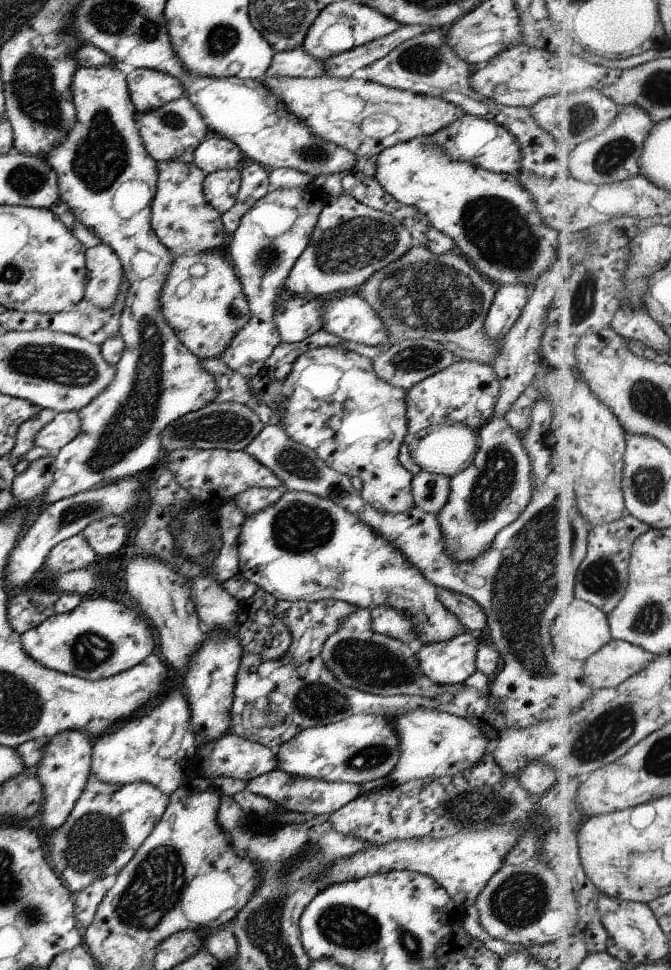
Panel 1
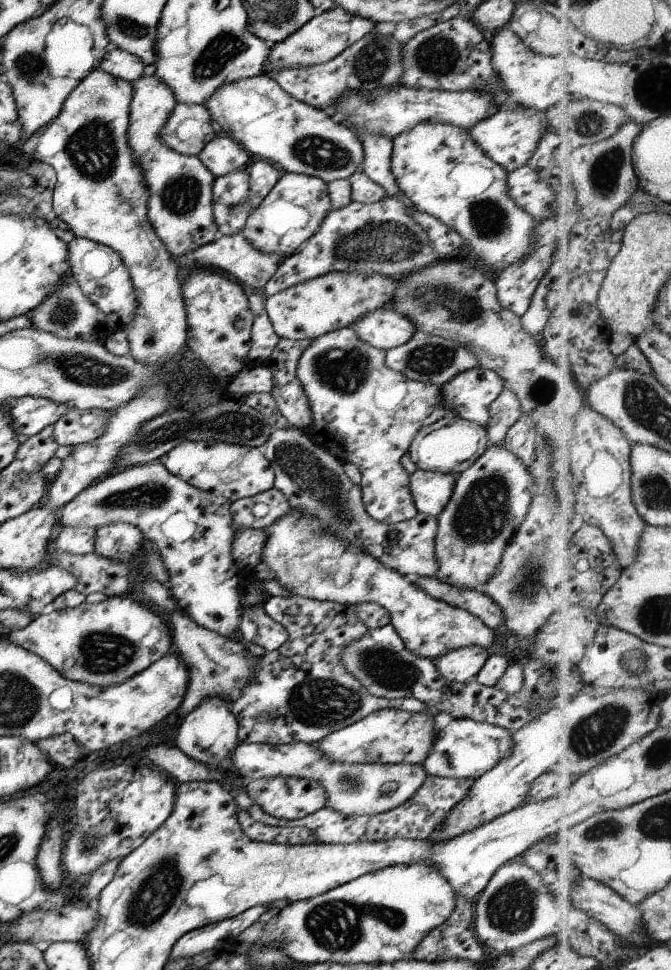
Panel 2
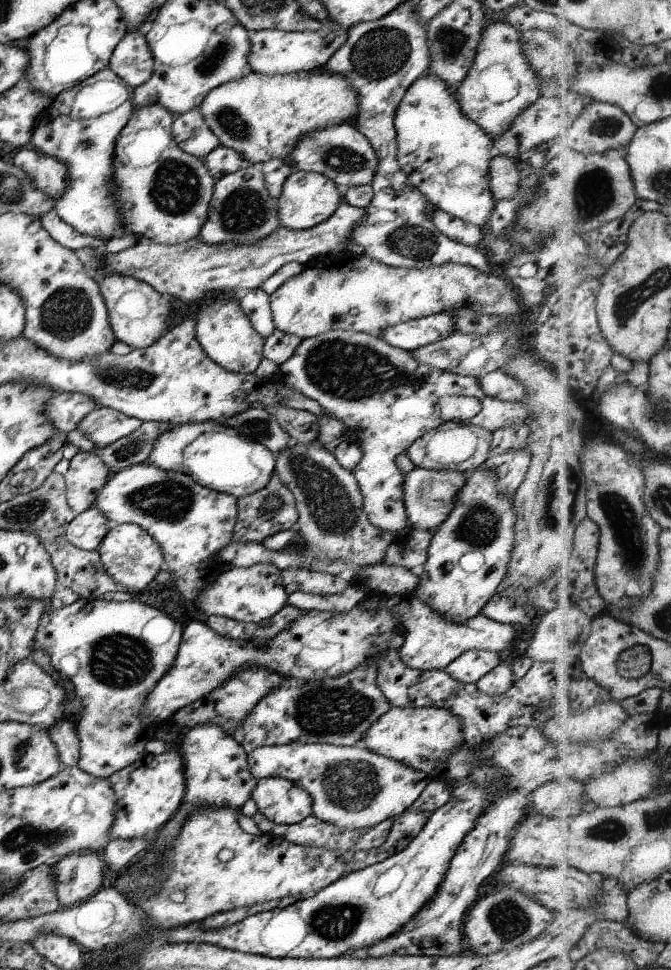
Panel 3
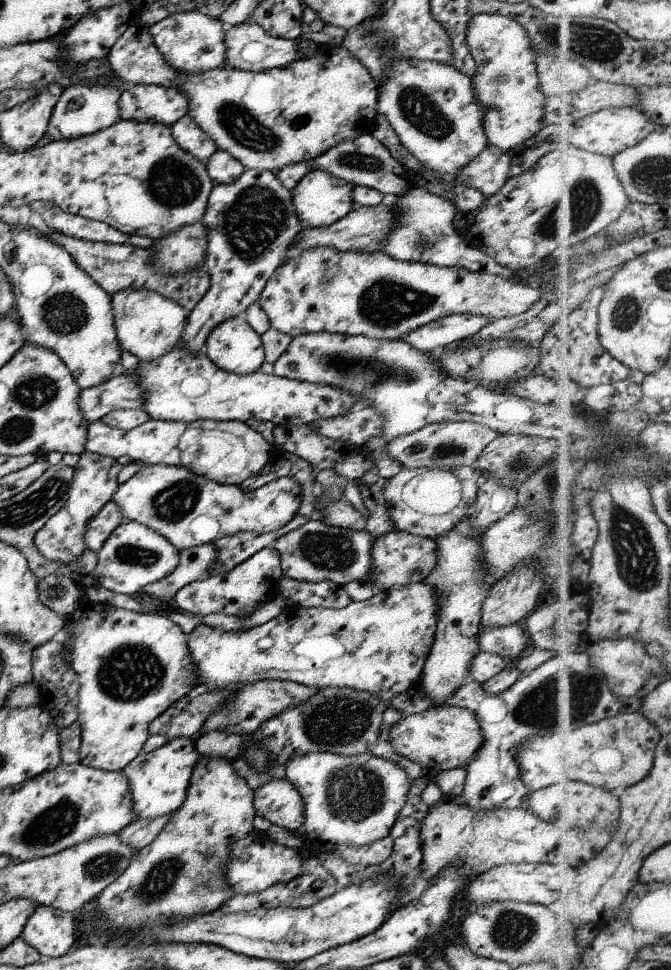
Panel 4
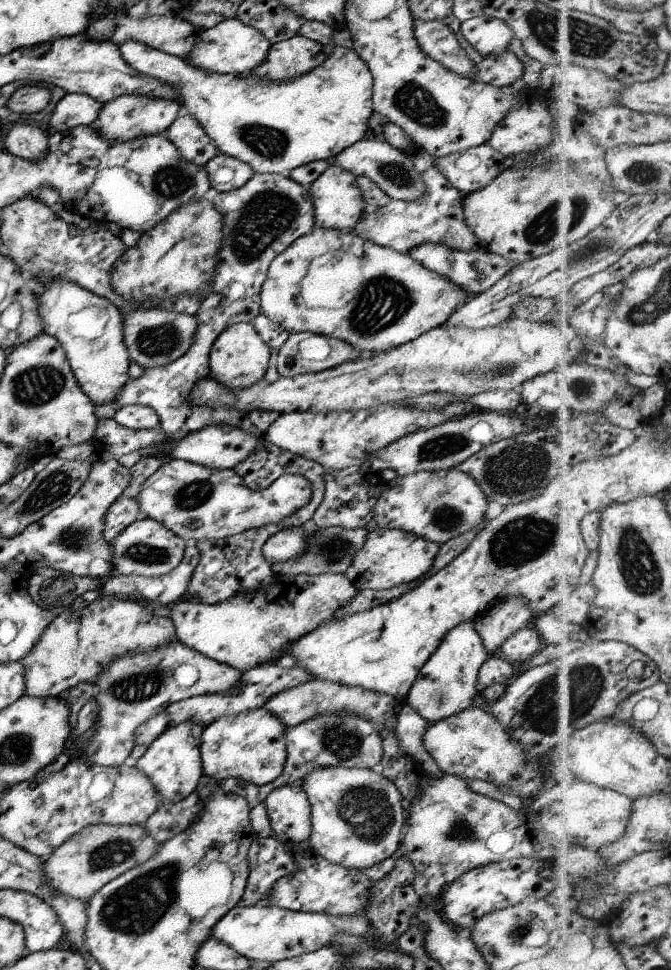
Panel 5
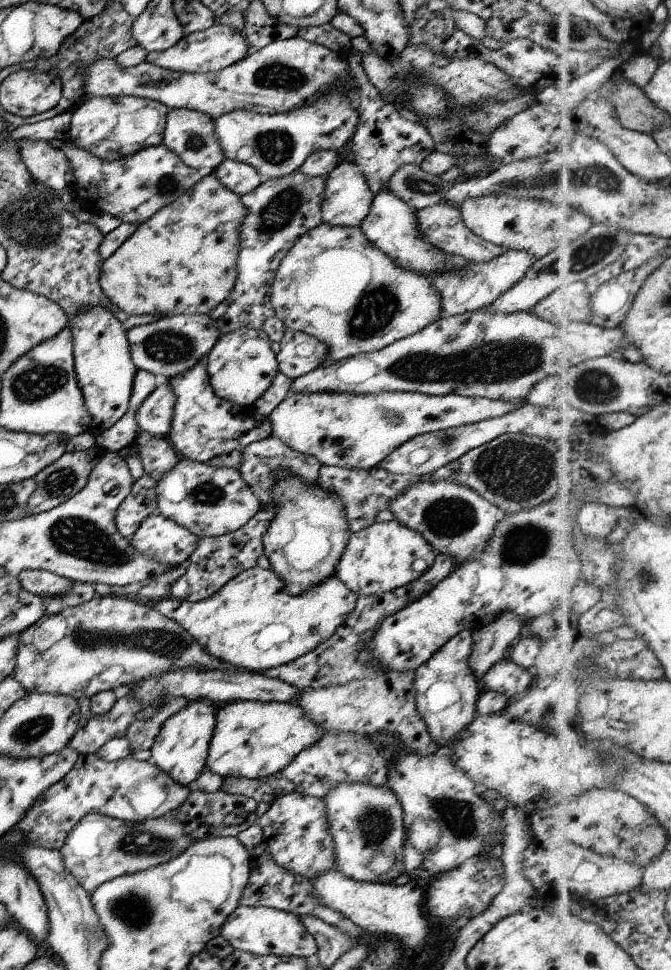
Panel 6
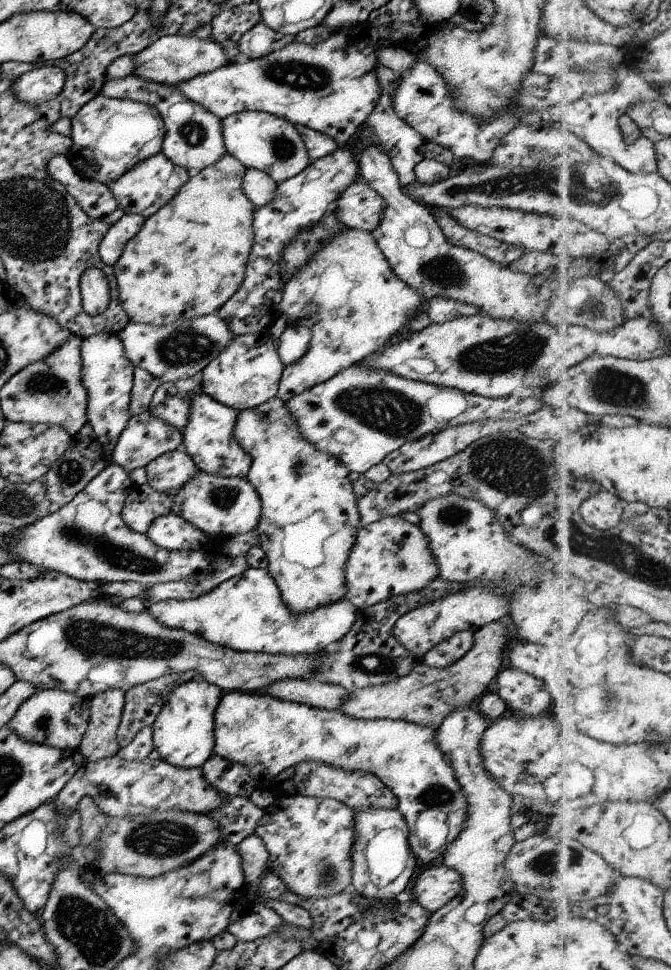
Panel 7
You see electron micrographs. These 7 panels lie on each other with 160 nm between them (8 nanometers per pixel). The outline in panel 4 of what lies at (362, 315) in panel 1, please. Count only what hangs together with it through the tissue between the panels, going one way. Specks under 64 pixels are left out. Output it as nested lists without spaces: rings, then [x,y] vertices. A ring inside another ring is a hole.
[[[447,315],[407,333],[401,340],[422,353],[428,353],[469,339],[489,322],[483,315]]]

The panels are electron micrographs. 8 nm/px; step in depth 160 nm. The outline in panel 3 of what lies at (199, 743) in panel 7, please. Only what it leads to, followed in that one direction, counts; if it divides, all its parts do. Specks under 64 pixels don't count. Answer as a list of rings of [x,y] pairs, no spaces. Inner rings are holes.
[[[175,750],[153,755],[144,752],[135,762],[108,776],[116,796],[116,813],[110,826],[110,840],[146,838],[153,840],[158,830],[179,808],[185,790],[182,756]]]

